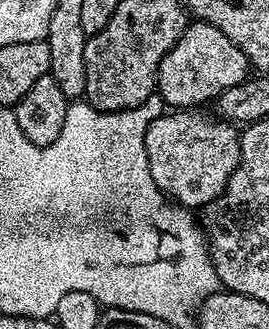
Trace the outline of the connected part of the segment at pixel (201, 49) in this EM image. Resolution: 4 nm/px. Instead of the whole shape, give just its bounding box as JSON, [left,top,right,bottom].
[157,20,251,108]

